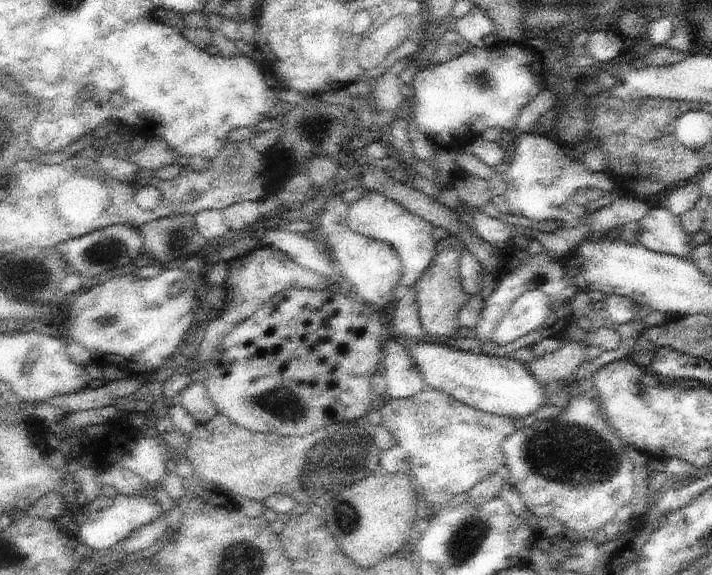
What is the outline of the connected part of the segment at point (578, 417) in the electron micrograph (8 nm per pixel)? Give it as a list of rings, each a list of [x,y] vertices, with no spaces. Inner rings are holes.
[[[588,390],[588,394],[582,392],[582,396],[576,396],[568,410],[560,416],[553,420],[537,419],[531,427],[519,424],[516,432],[504,440],[502,452],[510,470],[505,479],[512,484],[526,508],[537,517],[551,516],[560,520],[565,532],[574,532],[577,538],[591,535],[599,529],[604,531],[608,523],[616,519],[618,510],[631,504],[636,496],[639,472],[626,454],[625,445],[618,432],[607,422],[597,399]]]

